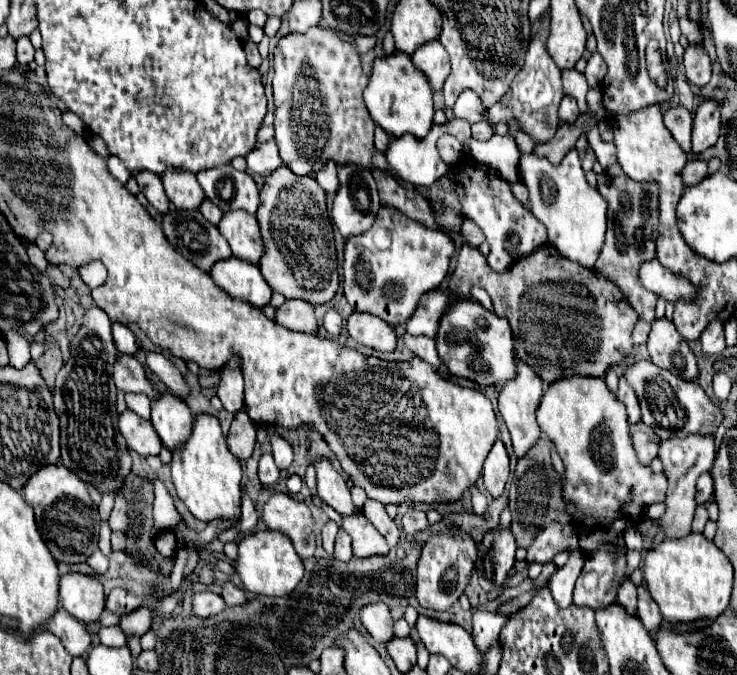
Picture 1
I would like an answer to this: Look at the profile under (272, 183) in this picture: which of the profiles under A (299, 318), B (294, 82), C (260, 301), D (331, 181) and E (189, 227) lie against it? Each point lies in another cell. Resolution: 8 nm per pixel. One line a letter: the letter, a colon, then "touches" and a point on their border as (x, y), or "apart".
A: touches (302, 299)
B: touches (293, 172)
C: touches (264, 278)
D: touches (319, 185)
E: apart

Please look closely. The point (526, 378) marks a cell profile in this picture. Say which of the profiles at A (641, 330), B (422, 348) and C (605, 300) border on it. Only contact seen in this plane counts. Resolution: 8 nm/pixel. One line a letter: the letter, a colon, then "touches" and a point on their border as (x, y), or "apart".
A: apart
B: apart
C: touches (533, 371)

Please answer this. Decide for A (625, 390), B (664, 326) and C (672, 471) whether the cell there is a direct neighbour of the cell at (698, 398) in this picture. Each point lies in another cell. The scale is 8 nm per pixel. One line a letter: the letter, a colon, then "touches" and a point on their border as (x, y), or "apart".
A: touches (637, 397)
B: touches (670, 372)
C: touches (687, 436)

